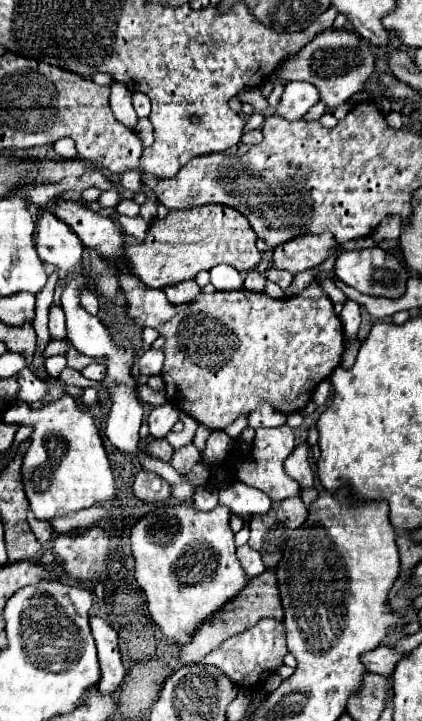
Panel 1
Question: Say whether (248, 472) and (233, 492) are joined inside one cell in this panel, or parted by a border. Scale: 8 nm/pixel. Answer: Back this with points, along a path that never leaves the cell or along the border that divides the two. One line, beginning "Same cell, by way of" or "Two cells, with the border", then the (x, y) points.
Two cells, with the border (229, 481), (238, 481), (249, 487), (260, 489), (271, 497), (272, 502)

